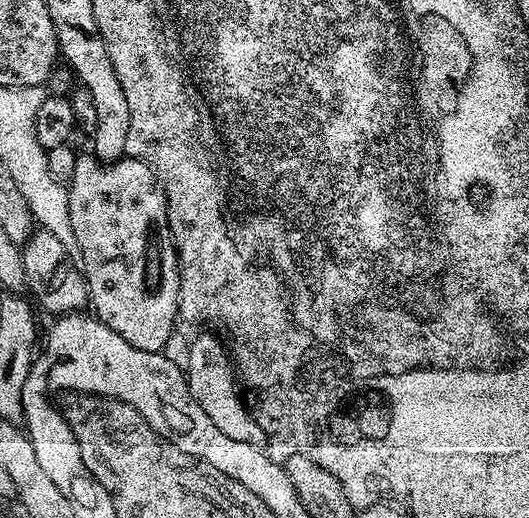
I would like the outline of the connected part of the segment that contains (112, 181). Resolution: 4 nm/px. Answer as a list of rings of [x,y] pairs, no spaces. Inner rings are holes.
[[[79,153],[68,184],[71,188],[72,212],[92,220],[92,226],[84,232],[138,232],[138,228],[140,232],[147,232],[146,226],[154,226],[152,212],[162,214],[167,211],[164,192],[155,174],[140,159],[124,156],[103,165],[93,153]]]

